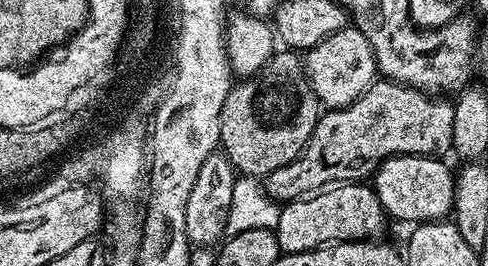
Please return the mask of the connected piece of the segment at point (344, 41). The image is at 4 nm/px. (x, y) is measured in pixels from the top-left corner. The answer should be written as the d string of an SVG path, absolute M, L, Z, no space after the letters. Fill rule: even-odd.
M347 25L310 47L304 52L303 66L318 104L329 109L346 107L348 103L356 101L379 75L375 53L365 34L356 25Z

